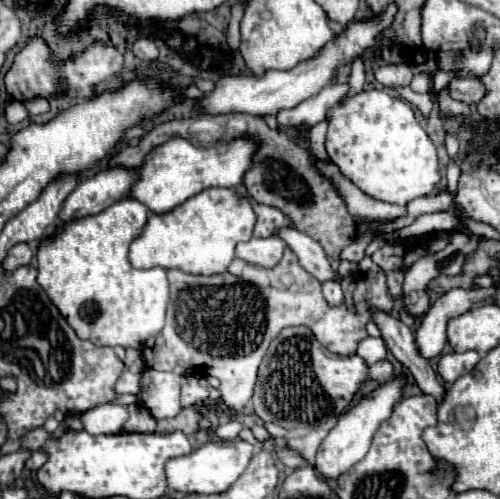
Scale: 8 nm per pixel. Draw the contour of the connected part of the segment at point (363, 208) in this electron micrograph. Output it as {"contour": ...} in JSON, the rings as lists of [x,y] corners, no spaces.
{"contour":[[[319,163],[317,167],[323,171],[323,175],[327,175],[337,189],[341,191],[341,197],[349,209],[349,213],[353,217],[361,217],[361,219],[379,219],[379,221],[389,221],[389,219],[397,219],[403,217],[407,213],[405,207],[399,205],[389,205],[383,201],[377,201],[365,193],[361,193],[351,181],[347,181],[339,169],[333,163]]]}

